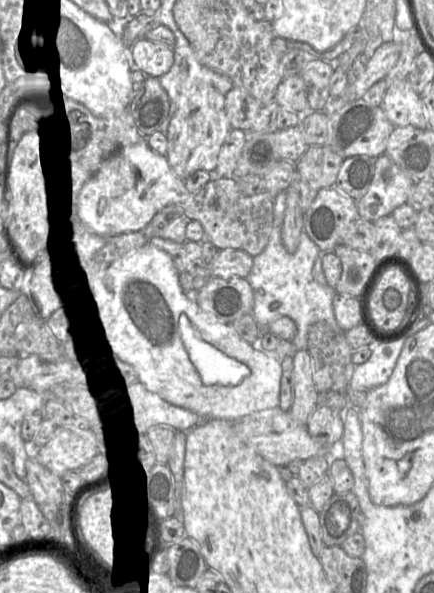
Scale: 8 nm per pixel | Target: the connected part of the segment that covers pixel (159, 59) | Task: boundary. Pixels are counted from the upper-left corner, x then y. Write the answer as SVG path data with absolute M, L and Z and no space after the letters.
M141 38L131 46L135 64L146 75L160 78L174 63L174 51L165 43Z

